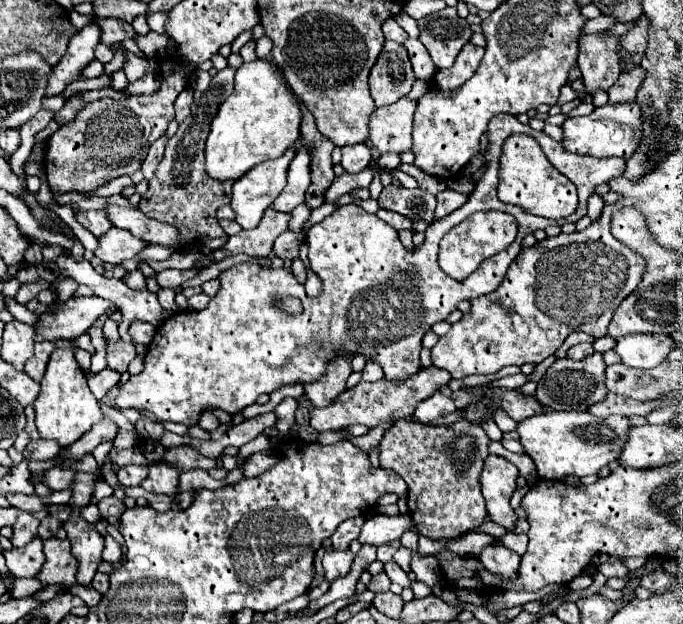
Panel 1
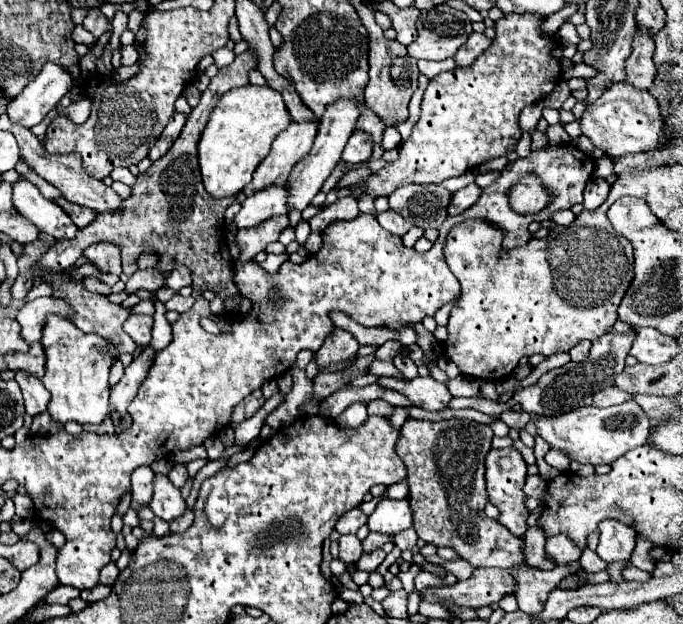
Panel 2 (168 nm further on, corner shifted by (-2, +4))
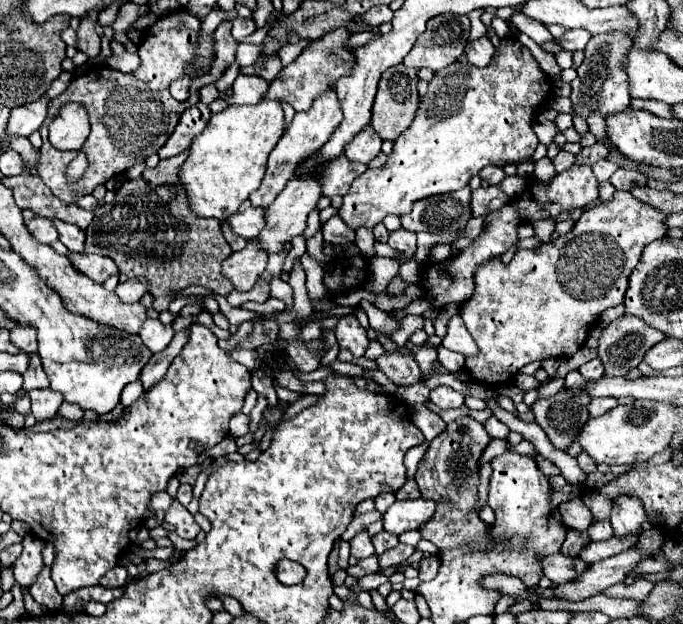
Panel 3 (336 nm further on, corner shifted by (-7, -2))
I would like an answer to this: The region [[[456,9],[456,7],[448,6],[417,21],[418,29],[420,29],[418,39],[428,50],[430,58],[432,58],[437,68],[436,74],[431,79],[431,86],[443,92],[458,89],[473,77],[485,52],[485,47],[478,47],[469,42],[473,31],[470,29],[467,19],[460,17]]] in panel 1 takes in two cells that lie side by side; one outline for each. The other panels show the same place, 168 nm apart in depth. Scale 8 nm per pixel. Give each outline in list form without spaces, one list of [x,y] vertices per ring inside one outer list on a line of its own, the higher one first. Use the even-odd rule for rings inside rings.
[[[446,7],[441,11],[430,13],[418,19],[418,29],[420,29],[419,41],[424,44],[426,50],[436,64],[437,70],[450,67],[455,63],[456,56],[470,41],[473,31],[470,29],[467,19],[460,17],[456,7]]]
[[[468,42],[456,56],[454,64],[450,67],[437,70],[431,79],[431,86],[443,92],[458,89],[458,87],[464,85],[468,79],[474,76],[476,69],[480,65],[480,60],[484,56],[484,52],[485,47],[478,47]]]

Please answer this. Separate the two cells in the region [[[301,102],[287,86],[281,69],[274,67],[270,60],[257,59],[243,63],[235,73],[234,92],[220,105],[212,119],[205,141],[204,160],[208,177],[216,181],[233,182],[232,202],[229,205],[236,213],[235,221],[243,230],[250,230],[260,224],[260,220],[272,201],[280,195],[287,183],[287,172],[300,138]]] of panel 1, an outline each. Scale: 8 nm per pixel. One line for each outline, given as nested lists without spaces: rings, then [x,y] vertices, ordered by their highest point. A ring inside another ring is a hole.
[[[270,60],[243,63],[235,73],[234,92],[220,105],[205,141],[204,160],[208,177],[239,181],[252,167],[283,156],[300,138],[301,102],[287,86],[281,69]]]
[[[292,146],[286,150],[283,156],[263,161],[263,164],[252,167],[251,172],[246,173],[239,181],[233,182],[232,202],[229,205],[236,213],[235,221],[241,225],[243,230],[253,229],[260,224],[260,220],[267,208],[284,189],[287,183],[289,165],[291,165],[295,155],[296,147]]]

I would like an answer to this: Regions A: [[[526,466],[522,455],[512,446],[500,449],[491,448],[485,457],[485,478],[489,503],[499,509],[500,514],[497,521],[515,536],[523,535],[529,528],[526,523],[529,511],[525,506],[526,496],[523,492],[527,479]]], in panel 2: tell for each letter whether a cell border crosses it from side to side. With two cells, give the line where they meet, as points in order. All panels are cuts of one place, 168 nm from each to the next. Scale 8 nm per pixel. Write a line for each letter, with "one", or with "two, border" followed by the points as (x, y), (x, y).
A: one

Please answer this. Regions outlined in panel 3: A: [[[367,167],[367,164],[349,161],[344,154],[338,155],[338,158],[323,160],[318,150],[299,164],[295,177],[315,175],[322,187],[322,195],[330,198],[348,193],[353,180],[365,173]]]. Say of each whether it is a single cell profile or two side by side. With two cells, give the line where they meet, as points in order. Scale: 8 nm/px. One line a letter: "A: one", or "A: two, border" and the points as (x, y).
A: one

